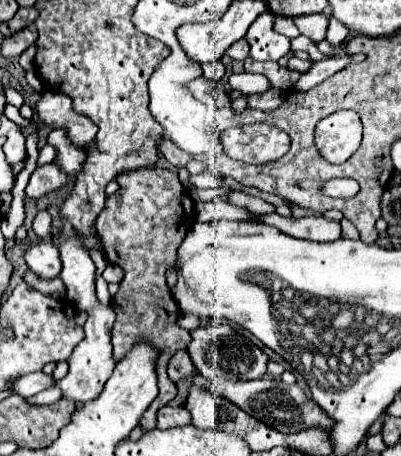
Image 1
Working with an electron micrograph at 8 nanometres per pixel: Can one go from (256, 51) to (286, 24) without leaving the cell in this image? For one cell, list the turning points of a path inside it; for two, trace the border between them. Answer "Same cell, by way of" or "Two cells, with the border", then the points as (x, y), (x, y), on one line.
Two cells, with the border (276, 17), (274, 29), (278, 33), (281, 33), (282, 35), (289, 37), (291, 40)

